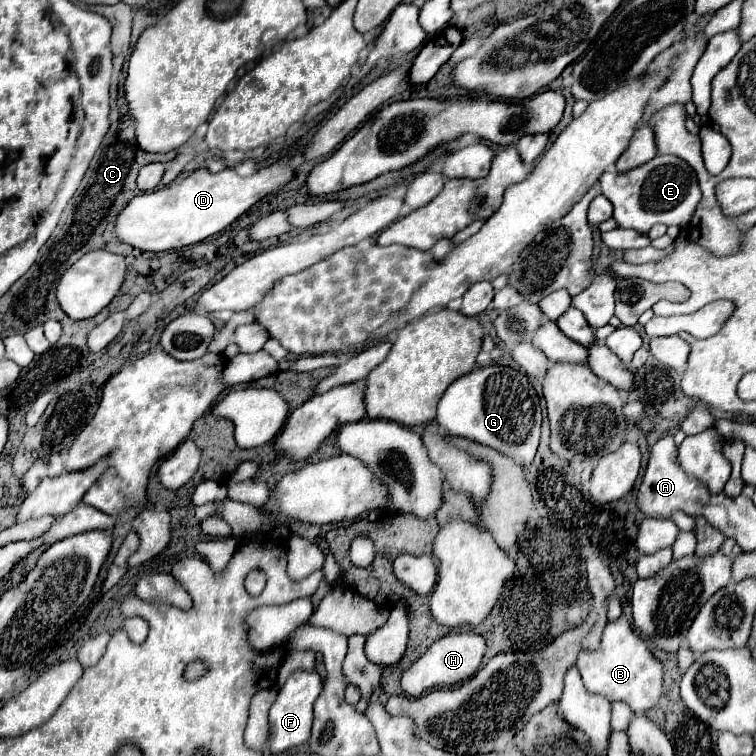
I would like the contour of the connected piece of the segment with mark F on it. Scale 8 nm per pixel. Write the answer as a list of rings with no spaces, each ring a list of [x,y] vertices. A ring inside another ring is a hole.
[[[297,669],[289,675],[285,685],[279,689],[275,703],[269,709],[269,751],[271,753],[283,753],[291,747],[297,747],[305,743],[311,735],[311,723],[313,723],[313,711],[311,711],[311,695],[320,695],[323,688],[322,678],[317,671],[303,671]]]

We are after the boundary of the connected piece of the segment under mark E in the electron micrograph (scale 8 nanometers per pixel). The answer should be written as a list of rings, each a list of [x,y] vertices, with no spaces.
[[[657,155],[627,173],[607,171],[601,175],[599,183],[603,195],[613,203],[613,219],[617,225],[621,229],[635,229],[637,233],[649,233],[655,223],[685,227],[701,201],[701,189],[693,169],[675,155]]]

